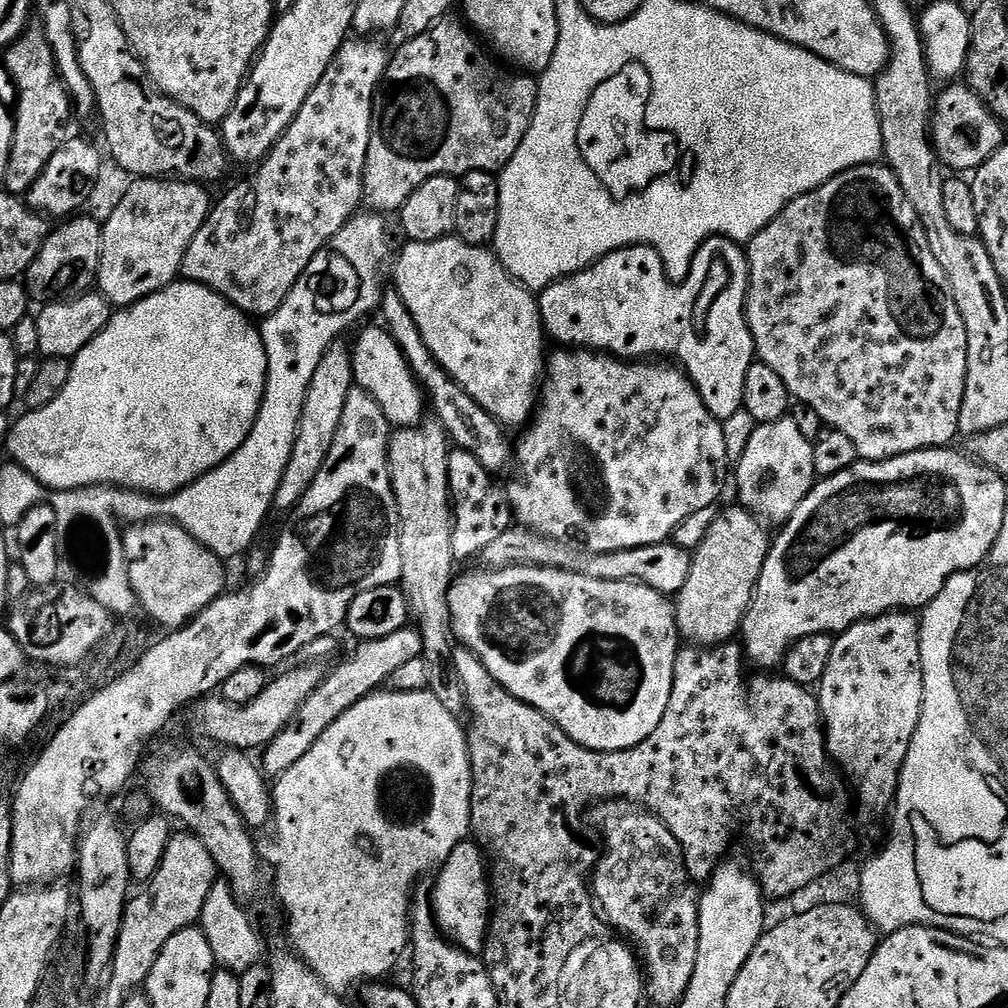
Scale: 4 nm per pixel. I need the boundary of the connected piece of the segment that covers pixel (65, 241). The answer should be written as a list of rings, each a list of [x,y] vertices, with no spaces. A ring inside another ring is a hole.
[[[76,214],[67,222],[51,229],[42,242],[42,250],[38,250],[38,258],[28,267],[22,277],[22,283],[28,290],[29,301],[43,306],[73,300],[84,295],[97,283],[96,275],[102,254],[102,224],[98,219],[85,214]]]

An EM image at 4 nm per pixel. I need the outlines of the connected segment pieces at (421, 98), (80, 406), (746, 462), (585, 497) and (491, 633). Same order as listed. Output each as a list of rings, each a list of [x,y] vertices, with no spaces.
[[[452,19],[441,20],[439,24],[436,24],[430,30],[426,30],[426,34],[418,34],[418,38],[404,40],[401,43],[401,48],[397,52],[393,51],[391,53],[388,68],[384,71],[384,79],[381,80],[380,89],[376,92],[376,100],[372,103],[370,146],[366,150],[366,166],[364,167],[364,199],[362,204],[365,209],[377,214],[399,213],[401,206],[406,202],[406,198],[410,198],[410,194],[414,194],[414,190],[418,190],[418,186],[422,186],[422,182],[426,182],[426,178],[434,178],[435,176],[455,176],[459,178],[465,176],[467,172],[499,173],[500,169],[508,165],[510,158],[514,158],[514,150],[518,150],[518,146],[522,146],[522,138],[526,138],[526,130],[534,118],[534,110],[536,109],[537,81],[531,75],[518,74],[522,76],[515,76],[514,73],[499,68],[480,49],[481,41],[463,23],[460,25],[458,21]]]
[[[173,282],[167,288],[142,298],[137,304],[131,304],[129,308],[113,311],[106,327],[74,357],[71,365],[70,378],[66,386],[62,386],[62,394],[58,394],[58,398],[54,398],[50,406],[25,411],[25,416],[9,427],[6,445],[6,451],[12,455],[9,457],[52,492],[74,492],[82,488],[111,486],[127,488],[133,492],[146,492],[153,498],[159,498],[175,496],[186,486],[202,479],[207,472],[226,462],[230,454],[239,450],[242,442],[246,442],[258,418],[258,410],[264,397],[268,359],[259,327],[243,310],[235,308],[230,301],[210,290],[205,284]]]
[[[791,415],[769,424],[757,424],[754,434],[750,434],[746,454],[735,461],[734,480],[735,476],[739,507],[748,509],[769,525],[783,526],[818,482],[812,441],[798,431],[798,422],[794,422]]]
[[[556,350],[556,352],[547,357],[542,383],[538,388],[538,403],[533,411],[531,420],[528,421],[524,432],[520,436],[520,441],[514,444],[514,472],[520,475],[520,480],[516,480],[512,485],[507,485],[508,503],[512,506],[512,514],[515,523],[521,528],[528,529],[529,532],[537,532],[539,536],[545,536],[547,540],[553,540],[559,544],[565,544],[568,548],[575,548],[581,553],[593,556],[594,554],[606,554],[607,552],[617,552],[618,550],[626,550],[627,548],[641,548],[642,546],[654,546],[671,541],[676,534],[676,527],[682,522],[686,522],[686,518],[690,518],[690,514],[696,513],[697,510],[706,510],[713,507],[717,502],[716,499],[724,492],[724,479],[730,476],[730,461],[726,454],[726,436],[724,434],[724,425],[721,421],[714,418],[714,414],[710,414],[710,410],[706,410],[706,402],[702,402],[702,398],[698,394],[698,390],[692,384],[692,379],[687,372],[679,367],[673,366],[668,362],[633,362],[623,358],[609,356],[607,354],[597,354],[592,350]]]
[[[515,564],[513,568],[483,571],[468,572],[465,576],[457,575],[453,579],[452,586],[448,589],[450,632],[463,647],[469,648],[480,659],[482,666],[486,666],[486,670],[494,674],[494,678],[506,691],[514,694],[514,698],[546,714],[571,740],[591,752],[624,752],[654,734],[654,729],[658,727],[658,722],[662,722],[662,714],[666,714],[666,706],[670,703],[676,653],[682,647],[682,637],[676,629],[676,605],[669,597],[650,586],[637,584],[635,580],[606,582],[598,578],[586,578],[580,572],[567,572],[561,568],[531,568]]]

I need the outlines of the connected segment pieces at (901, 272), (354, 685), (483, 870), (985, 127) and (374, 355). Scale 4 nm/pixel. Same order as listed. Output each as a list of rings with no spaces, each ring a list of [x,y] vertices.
[[[873,162],[839,172],[837,176],[830,178],[830,182],[826,182],[818,190],[814,190],[810,194],[802,194],[791,200],[754,239],[748,241],[746,251],[748,253],[748,301],[744,312],[748,315],[748,329],[756,347],[756,356],[759,363],[770,366],[770,370],[774,370],[774,374],[778,374],[778,378],[782,378],[782,382],[786,382],[788,395],[795,403],[805,404],[810,406],[810,410],[816,411],[821,425],[846,434],[846,438],[850,438],[850,442],[854,442],[857,457],[864,462],[889,460],[895,456],[921,452],[927,448],[942,448],[951,445],[952,439],[957,439],[958,414],[962,411],[962,394],[966,394],[966,326],[962,322],[962,314],[958,314],[958,306],[952,297],[946,274],[942,274],[942,266],[938,266],[938,258],[934,258],[934,254],[930,254],[930,242],[924,237],[924,228],[920,224],[918,214],[914,210],[914,206],[910,206],[910,198],[906,198],[902,186],[898,186],[898,178],[892,173],[891,168],[883,163]]]
[[[412,626],[402,627],[394,634],[386,634],[377,640],[366,640],[355,646],[356,653],[349,660],[342,661],[332,673],[329,671],[325,675],[318,690],[314,690],[314,694],[310,694],[310,698],[298,706],[290,722],[286,722],[283,730],[263,749],[262,771],[265,777],[278,778],[286,774],[286,770],[290,770],[290,766],[294,766],[294,762],[298,762],[298,758],[302,758],[302,754],[306,754],[306,750],[310,750],[318,738],[322,738],[324,731],[335,720],[342,718],[346,710],[350,710],[350,706],[385,685],[394,670],[399,670],[401,666],[406,666],[406,662],[422,655],[422,638]]]
[[[465,842],[454,846],[437,876],[440,877],[434,880],[432,908],[436,911],[436,923],[440,925],[441,932],[462,950],[483,953],[490,919],[490,872],[480,845]]]
[[[952,82],[945,88],[948,89],[941,96],[939,93],[934,100],[930,129],[932,146],[936,149],[937,161],[945,169],[953,168],[956,171],[953,173],[968,174],[980,168],[982,162],[986,162],[986,158],[990,158],[990,154],[994,154],[994,150],[1006,142],[1006,128],[967,84]]]
[[[382,326],[364,328],[350,344],[352,353],[352,378],[355,387],[366,390],[382,406],[389,425],[396,428],[410,428],[426,416],[426,397],[416,376],[410,370],[398,342]]]

